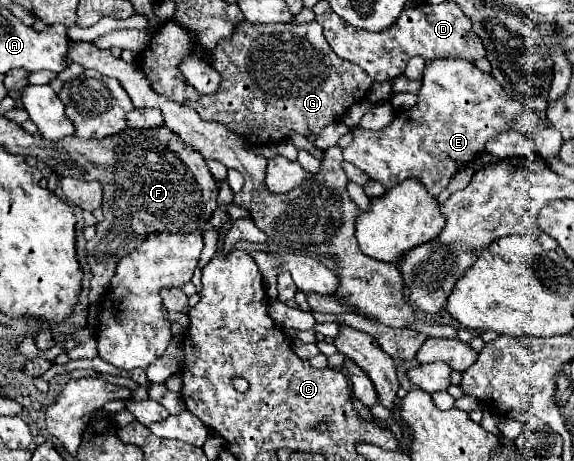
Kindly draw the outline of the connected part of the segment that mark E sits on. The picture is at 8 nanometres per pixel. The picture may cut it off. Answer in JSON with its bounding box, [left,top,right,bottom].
[343,60,523,198]

